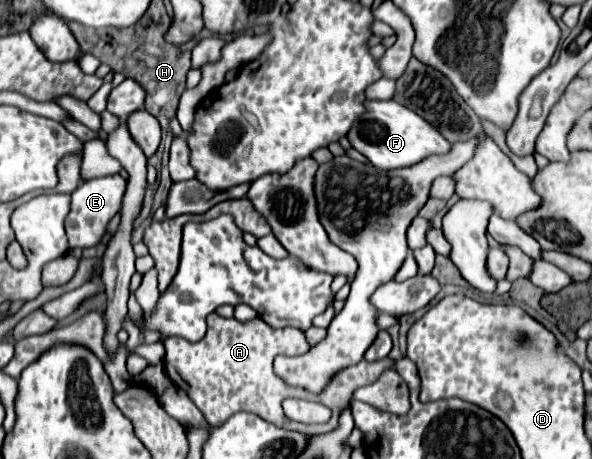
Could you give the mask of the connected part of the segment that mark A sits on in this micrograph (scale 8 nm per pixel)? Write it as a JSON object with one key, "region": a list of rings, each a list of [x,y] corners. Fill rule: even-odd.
{"region":[[[217,312],[209,316],[207,334],[199,342],[187,342],[185,338],[173,336],[173,338],[165,338],[163,344],[167,350],[165,368],[171,382],[189,394],[195,406],[203,410],[205,420],[211,420],[211,426],[219,426],[235,412],[245,410],[281,428],[307,432],[307,434],[325,434],[339,426],[339,414],[351,402],[351,394],[355,388],[375,382],[383,370],[393,368],[391,358],[383,358],[377,362],[361,360],[359,364],[353,364],[351,368],[343,368],[343,372],[337,372],[335,376],[331,376],[331,380],[327,382],[327,388],[321,394],[311,394],[301,388],[291,388],[289,384],[283,384],[279,376],[275,376],[273,358],[277,354],[299,356],[303,352],[309,352],[311,344],[307,344],[305,332],[299,328],[275,330],[269,324],[265,324],[261,318],[255,318],[251,322],[239,322],[235,318],[223,318]],[[287,396],[321,400],[325,406],[333,410],[333,416],[327,424],[307,426],[307,424],[293,422],[283,414],[283,408],[281,408],[281,402]]]}

